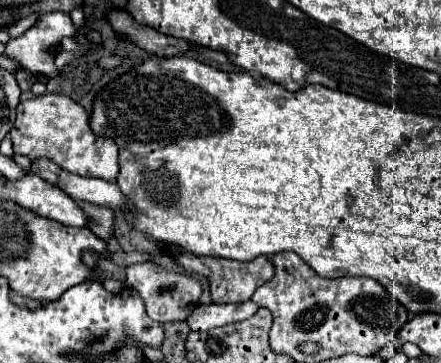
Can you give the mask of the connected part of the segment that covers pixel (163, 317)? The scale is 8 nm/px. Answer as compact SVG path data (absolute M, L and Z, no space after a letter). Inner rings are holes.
M134 263L126 267L126 287L138 291L140 299L144 299L148 317L164 323L164 321L184 321L198 305L198 297L202 293L202 285L190 277L190 275L182 275L182 273L172 273L166 271L154 263Z

